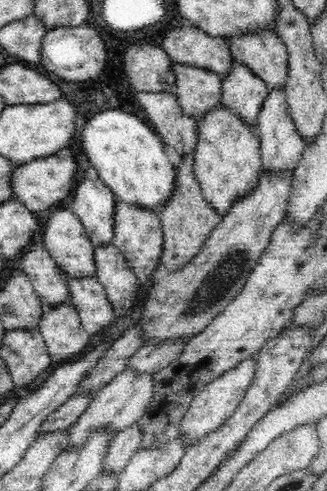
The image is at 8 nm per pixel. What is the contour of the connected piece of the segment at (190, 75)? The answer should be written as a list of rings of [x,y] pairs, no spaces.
[[[172,64],[176,75],[175,96],[183,112],[194,119],[206,116],[212,107],[222,104],[222,76],[188,64]]]

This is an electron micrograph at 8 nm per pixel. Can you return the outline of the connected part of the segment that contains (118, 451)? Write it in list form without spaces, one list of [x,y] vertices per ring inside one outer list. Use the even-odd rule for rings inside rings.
[[[138,422],[131,424],[128,428],[118,431],[114,440],[108,446],[106,458],[104,458],[104,470],[115,474],[120,474],[123,468],[128,464],[134,451],[140,447],[142,442],[142,429]]]

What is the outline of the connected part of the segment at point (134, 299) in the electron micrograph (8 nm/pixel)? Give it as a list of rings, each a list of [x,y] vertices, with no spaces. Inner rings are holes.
[[[112,244],[95,245],[95,275],[104,287],[116,316],[122,317],[138,304],[140,282],[124,255]]]

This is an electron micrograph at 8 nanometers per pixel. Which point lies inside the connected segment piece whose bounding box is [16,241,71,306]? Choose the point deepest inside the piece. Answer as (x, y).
(50, 282)

